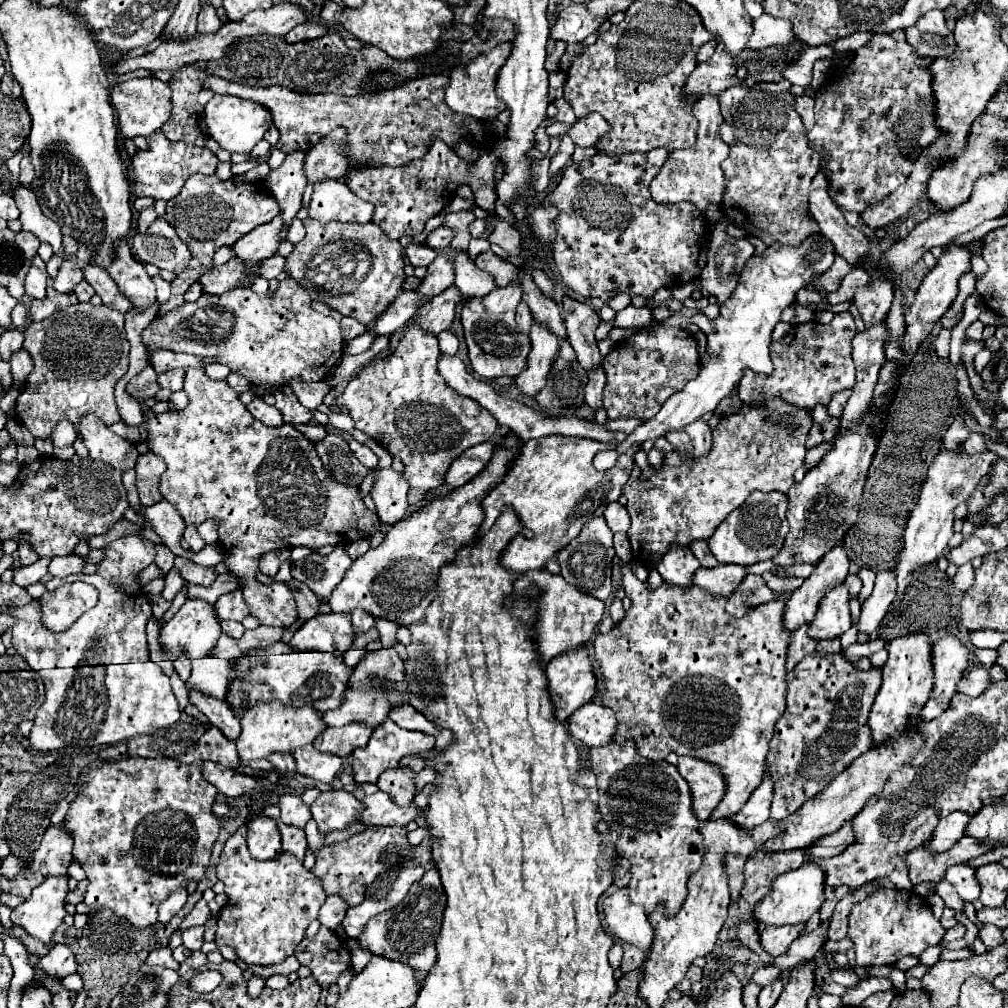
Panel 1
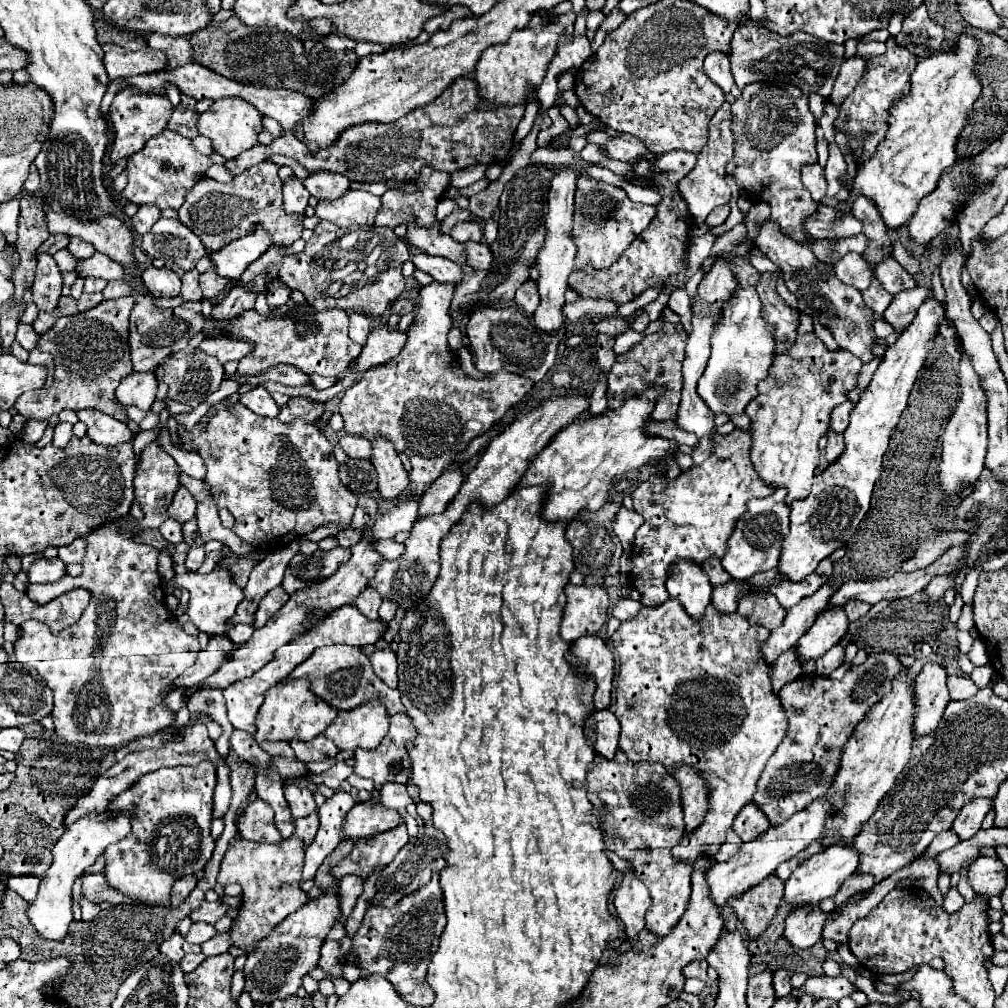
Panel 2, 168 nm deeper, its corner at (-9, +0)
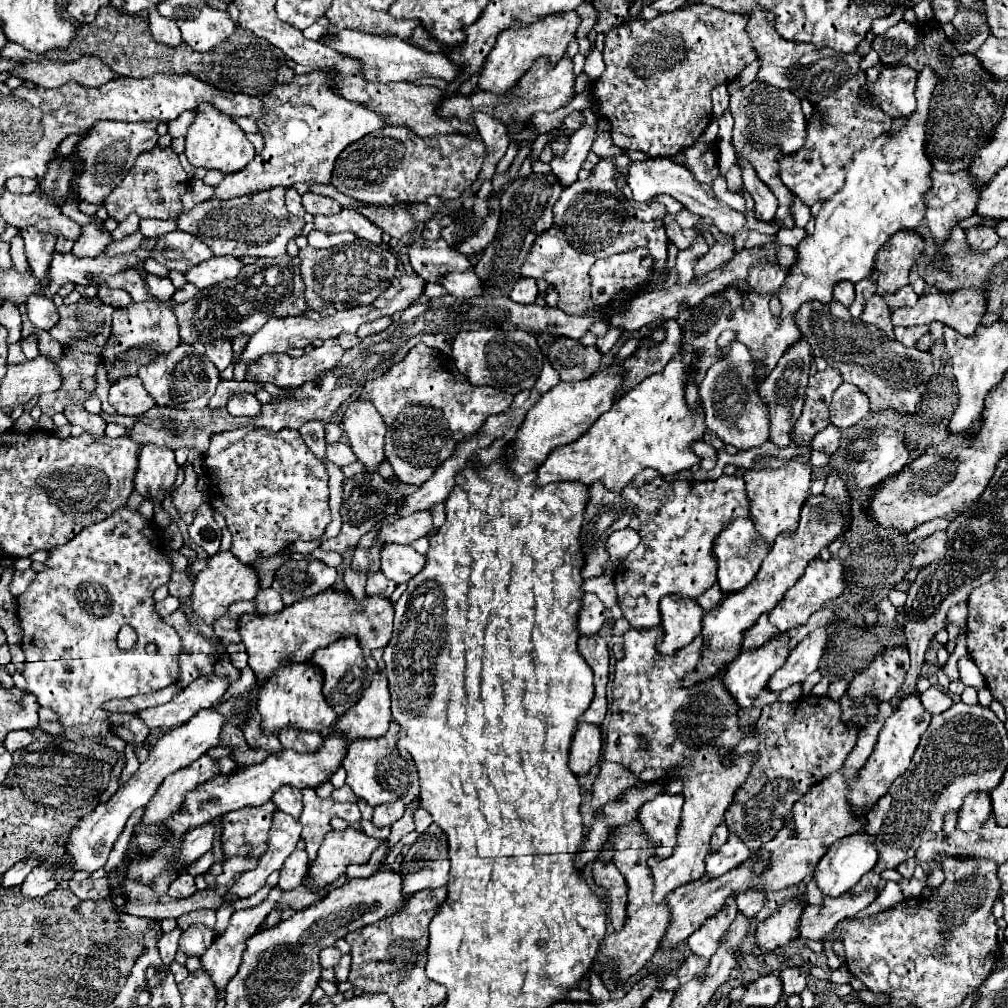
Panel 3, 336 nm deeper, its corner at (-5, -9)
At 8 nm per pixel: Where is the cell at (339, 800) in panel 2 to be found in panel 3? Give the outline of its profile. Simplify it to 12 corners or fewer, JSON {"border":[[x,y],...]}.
{"border":[[273,888],[259,906],[237,910],[225,934],[201,956],[219,998],[235,976],[245,940],[281,894]]}

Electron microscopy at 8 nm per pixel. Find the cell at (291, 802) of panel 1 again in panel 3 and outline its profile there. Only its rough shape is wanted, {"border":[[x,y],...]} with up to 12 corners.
{"border":[[279,788],[271,802],[277,810],[301,816],[303,800],[297,788]]}

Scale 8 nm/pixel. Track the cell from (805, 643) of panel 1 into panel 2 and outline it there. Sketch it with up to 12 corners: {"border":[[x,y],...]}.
{"border":[[795,649],[775,661],[773,689],[779,691],[803,673]]}

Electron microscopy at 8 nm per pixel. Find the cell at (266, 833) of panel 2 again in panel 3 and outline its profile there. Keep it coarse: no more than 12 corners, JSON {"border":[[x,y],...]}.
{"border":[[273,802],[223,816],[223,850],[261,856]]}

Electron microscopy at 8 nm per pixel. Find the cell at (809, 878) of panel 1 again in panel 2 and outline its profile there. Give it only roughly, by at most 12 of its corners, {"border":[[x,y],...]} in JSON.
{"border":[[833,843],[785,883],[793,907],[833,897],[857,871],[859,851]]}

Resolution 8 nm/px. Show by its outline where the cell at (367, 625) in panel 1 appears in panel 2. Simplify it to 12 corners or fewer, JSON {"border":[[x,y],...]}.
{"border":[[365,587],[355,605],[367,619],[379,619],[381,595]]}

